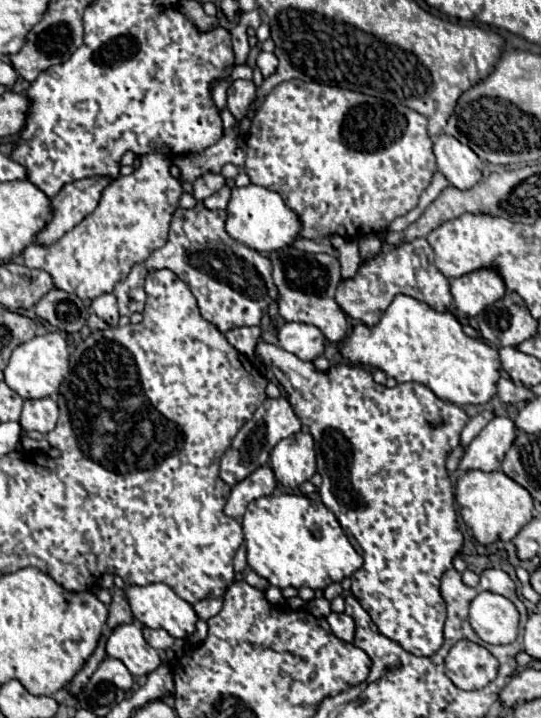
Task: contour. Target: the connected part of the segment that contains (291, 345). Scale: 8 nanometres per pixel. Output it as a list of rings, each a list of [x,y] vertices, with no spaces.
[[[287,323],[279,329],[279,345],[301,361],[315,361],[323,355],[325,335],[313,325]]]

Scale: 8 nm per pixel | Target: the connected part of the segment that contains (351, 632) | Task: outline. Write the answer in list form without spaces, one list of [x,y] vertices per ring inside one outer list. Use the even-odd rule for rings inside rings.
[[[331,613],[327,617],[329,625],[331,625],[331,631],[341,639],[341,641],[347,641],[347,643],[353,643],[355,639],[355,621],[351,621],[349,615],[345,613]]]

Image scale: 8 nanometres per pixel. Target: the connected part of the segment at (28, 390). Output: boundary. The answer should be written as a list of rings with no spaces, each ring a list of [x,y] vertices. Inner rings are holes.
[[[45,333],[39,337],[33,337],[31,341],[19,345],[5,367],[5,383],[19,393],[23,399],[43,399],[53,397],[59,391],[59,385],[69,369],[69,351],[67,343],[59,333]]]

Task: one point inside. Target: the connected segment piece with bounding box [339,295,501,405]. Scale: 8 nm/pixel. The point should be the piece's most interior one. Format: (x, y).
(412, 342)

